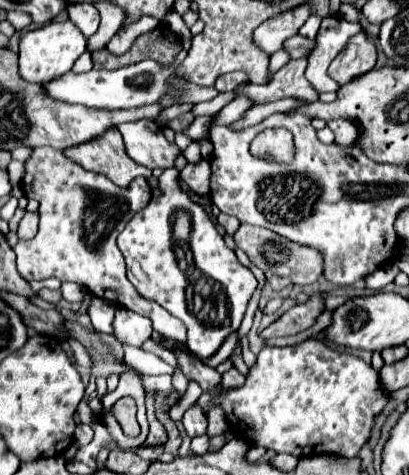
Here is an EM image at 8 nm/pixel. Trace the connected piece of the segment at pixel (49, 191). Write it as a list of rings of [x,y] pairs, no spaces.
[[[41,146],[27,160],[23,190],[29,198],[41,202],[39,234],[33,240],[17,242],[17,270],[25,280],[45,280],[57,276],[61,282],[77,282],[97,298],[121,304],[137,314],[151,318],[153,330],[175,342],[185,342],[187,328],[157,302],[141,298],[125,276],[125,258],[115,244],[125,222],[133,218],[151,200],[151,188],[145,178],[135,178],[129,188],[115,186],[107,176],[95,174],[69,160],[61,150]]]

